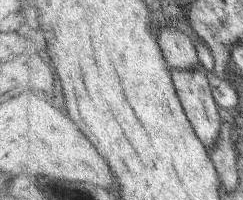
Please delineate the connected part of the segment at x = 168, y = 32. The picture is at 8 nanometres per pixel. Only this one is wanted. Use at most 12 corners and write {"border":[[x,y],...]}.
{"border":[[173,21],[157,37],[170,69],[199,69],[195,39]]}

